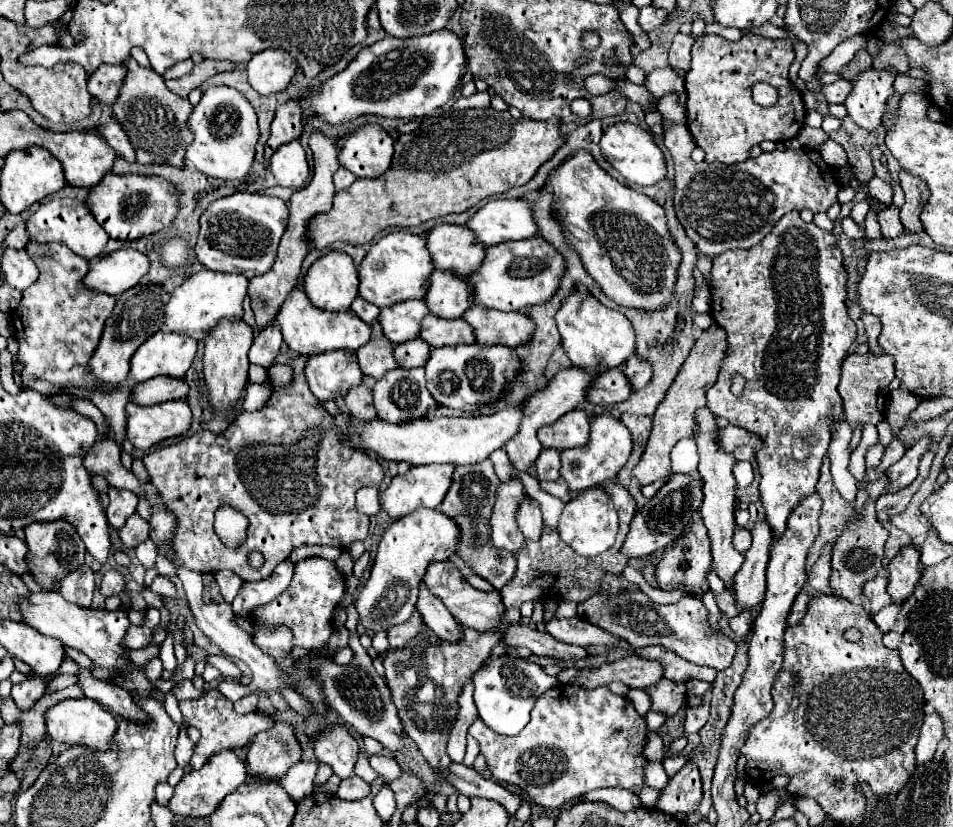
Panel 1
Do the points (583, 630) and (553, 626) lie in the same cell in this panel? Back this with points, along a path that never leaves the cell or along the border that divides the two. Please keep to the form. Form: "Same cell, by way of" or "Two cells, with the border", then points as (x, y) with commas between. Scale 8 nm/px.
Same cell, by way of (570, 635)

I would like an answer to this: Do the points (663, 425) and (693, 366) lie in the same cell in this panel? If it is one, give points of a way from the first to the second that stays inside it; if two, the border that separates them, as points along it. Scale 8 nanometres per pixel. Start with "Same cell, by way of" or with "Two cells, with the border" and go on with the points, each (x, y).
Same cell, by way of (686, 397)

